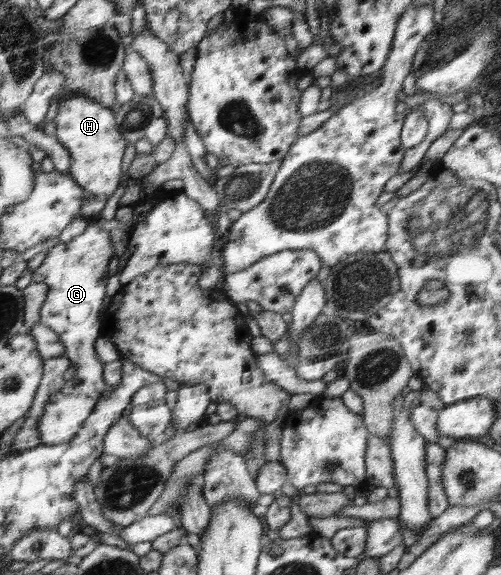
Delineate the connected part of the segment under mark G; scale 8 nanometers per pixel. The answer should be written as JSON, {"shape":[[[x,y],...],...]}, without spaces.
{"shape":[[[88,219],[87,229],[68,243],[54,247],[44,265],[33,274],[32,282],[46,283],[50,287],[50,296],[42,309],[42,323],[61,334],[68,348],[67,357],[73,365],[80,367],[79,373],[47,403],[47,413],[39,425],[43,444],[57,445],[73,440],[96,411],[109,386],[105,381],[106,365],[99,359],[95,343],[105,329],[101,315],[111,281],[111,261],[115,257],[117,249],[113,245],[113,233],[101,229],[99,219]]]}

